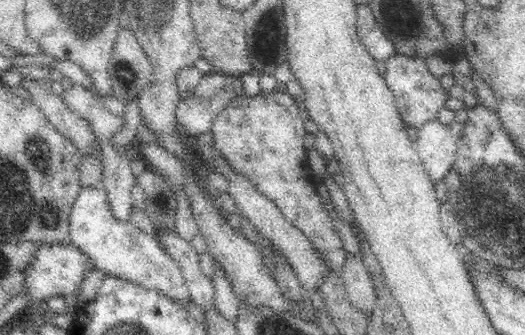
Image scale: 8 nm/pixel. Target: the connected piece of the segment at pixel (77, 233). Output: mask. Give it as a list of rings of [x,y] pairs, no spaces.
[[[84,188],[80,192],[70,212],[69,238],[91,260],[95,270],[106,276],[118,276],[134,284],[159,292],[186,312],[190,311],[193,301],[179,264],[160,247],[152,234],[142,231],[130,219],[120,220],[112,213],[105,189]]]

